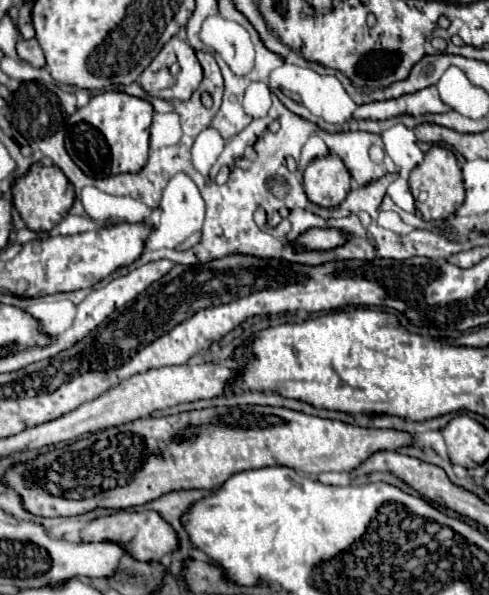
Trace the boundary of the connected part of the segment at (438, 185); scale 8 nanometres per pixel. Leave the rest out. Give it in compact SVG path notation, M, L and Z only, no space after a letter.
M432 146L424 154L424 162L410 172L410 190L412 190L414 198L418 198L418 194L422 190L428 192L426 202L416 204L418 210L422 212L422 216L424 216L424 220L438 220L438 218L448 218L450 214L454 214L454 210L464 202L462 170L458 166L454 152L448 150L448 148L442 148L442 146Z

